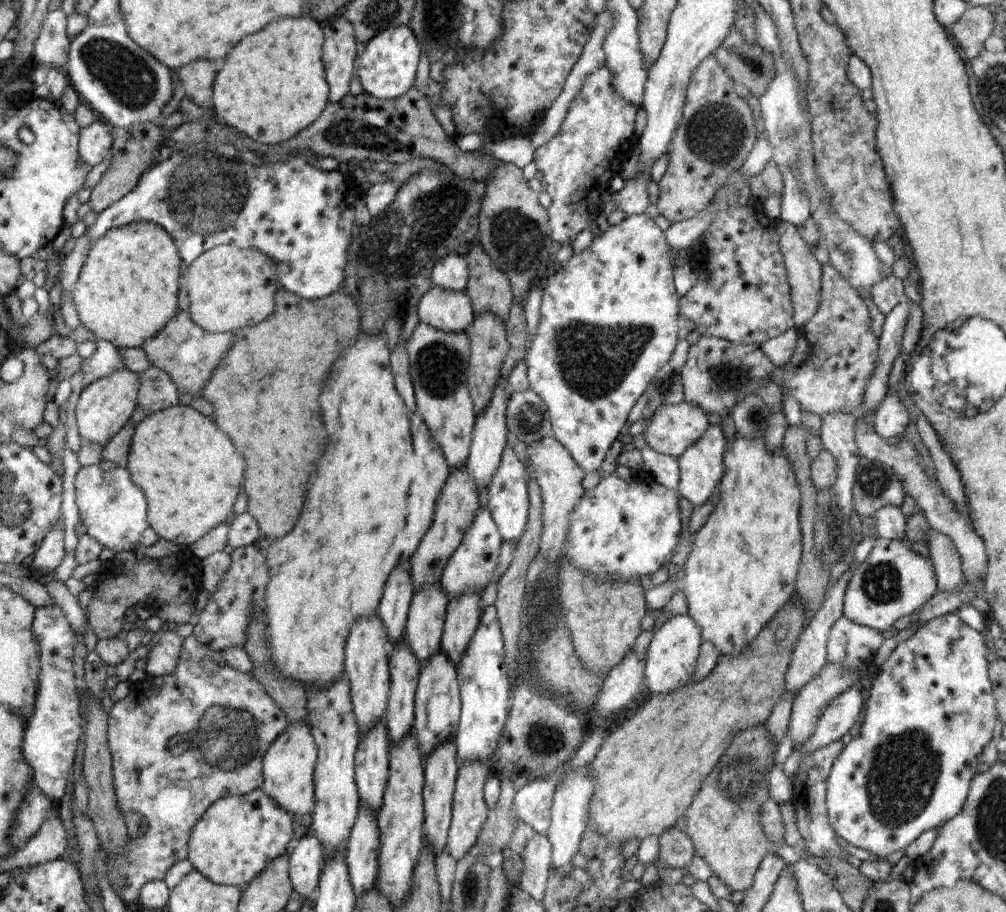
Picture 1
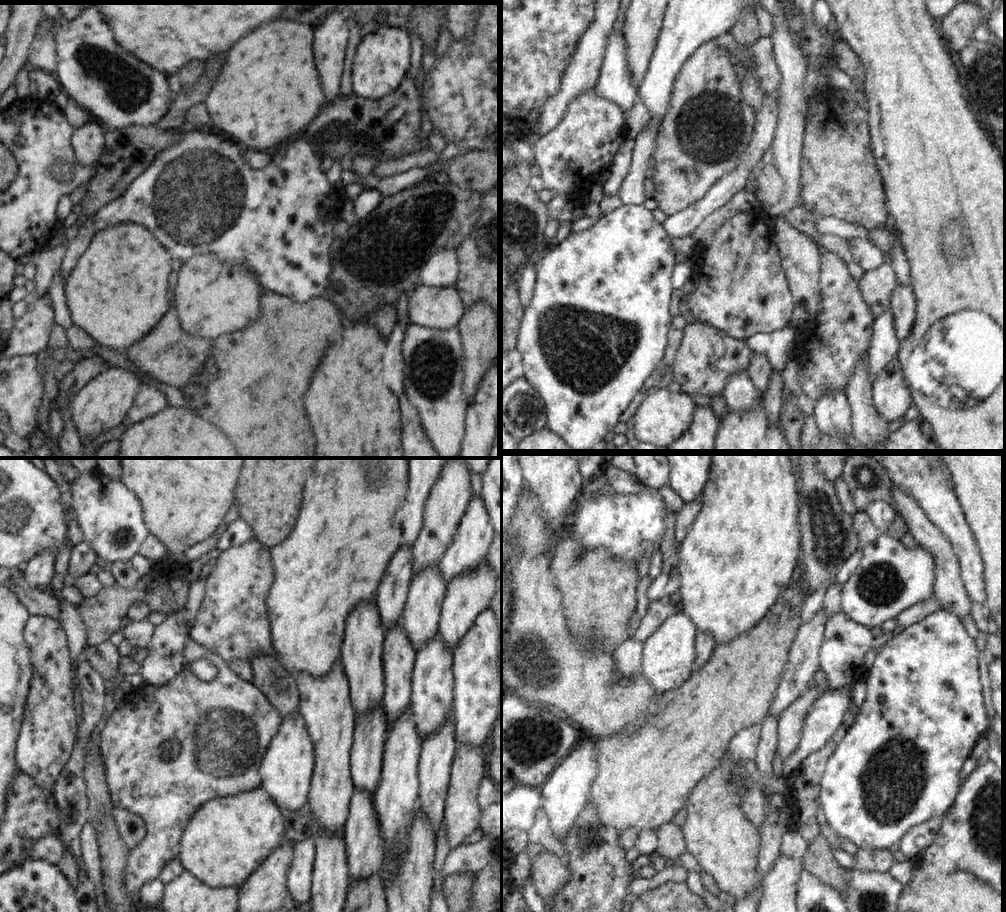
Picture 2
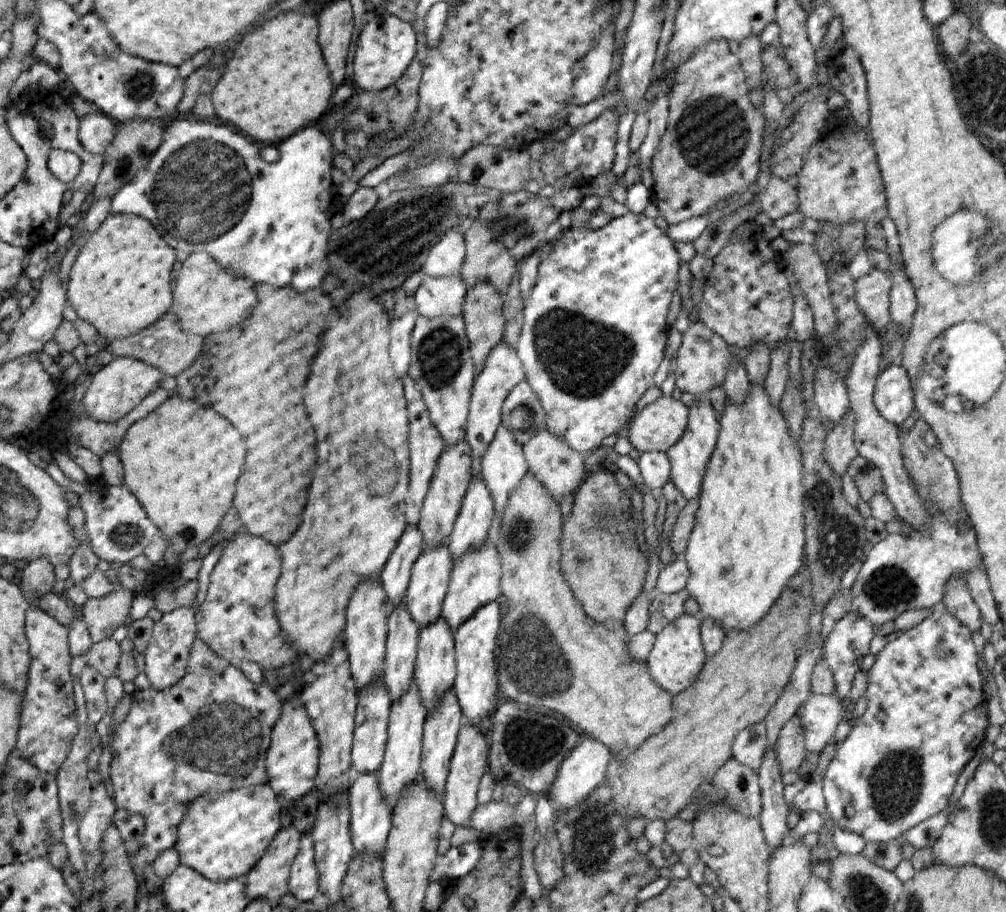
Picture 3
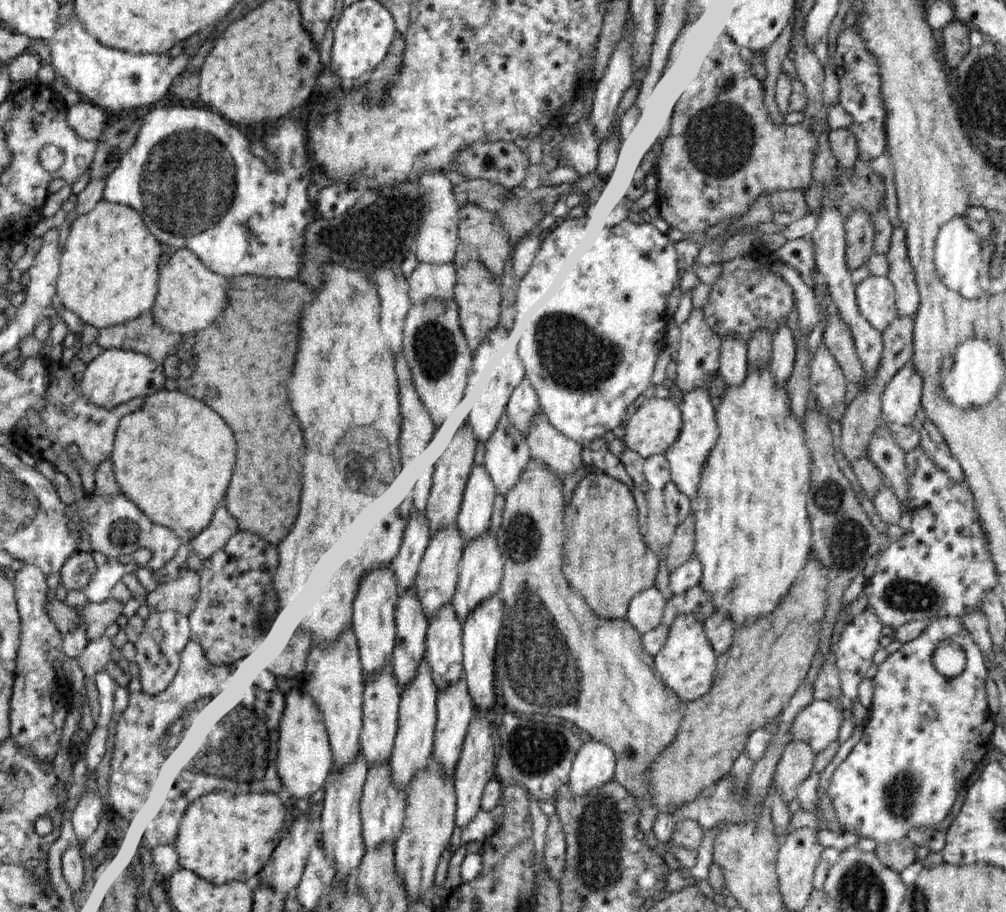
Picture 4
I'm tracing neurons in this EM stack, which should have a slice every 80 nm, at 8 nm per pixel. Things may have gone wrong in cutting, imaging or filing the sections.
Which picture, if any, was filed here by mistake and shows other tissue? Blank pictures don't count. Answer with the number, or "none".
none

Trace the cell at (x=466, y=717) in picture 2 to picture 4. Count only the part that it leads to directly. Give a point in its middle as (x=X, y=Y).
(x=482, y=630)

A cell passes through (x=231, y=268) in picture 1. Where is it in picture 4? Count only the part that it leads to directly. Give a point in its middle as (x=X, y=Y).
(x=191, y=297)

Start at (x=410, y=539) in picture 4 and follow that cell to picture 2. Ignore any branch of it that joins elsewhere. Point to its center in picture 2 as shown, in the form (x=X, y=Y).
(x=392, y=597)

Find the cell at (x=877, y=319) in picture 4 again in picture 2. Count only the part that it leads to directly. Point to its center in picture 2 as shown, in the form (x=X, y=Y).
(x=878, y=285)

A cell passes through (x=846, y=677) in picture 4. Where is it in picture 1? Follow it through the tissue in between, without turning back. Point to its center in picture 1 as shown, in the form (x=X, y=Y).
(x=852, y=647)

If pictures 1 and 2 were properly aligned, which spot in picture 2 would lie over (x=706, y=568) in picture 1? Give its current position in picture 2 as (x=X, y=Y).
(x=701, y=568)

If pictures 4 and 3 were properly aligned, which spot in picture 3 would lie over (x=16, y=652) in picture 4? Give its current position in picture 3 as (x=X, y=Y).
(x=20, y=655)

